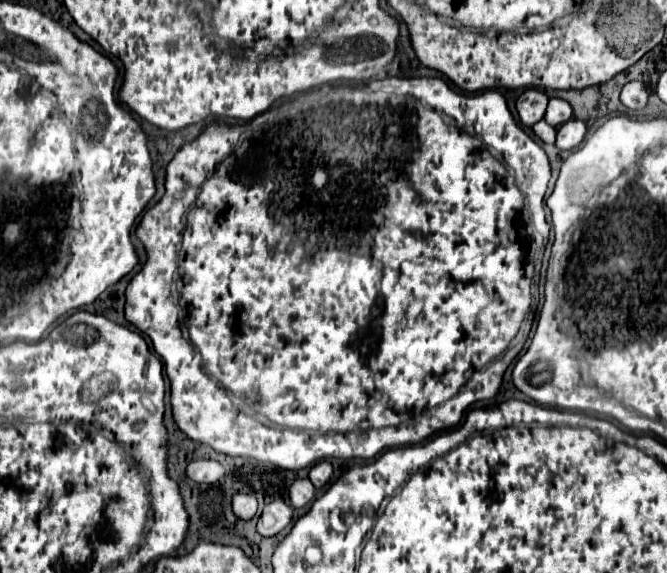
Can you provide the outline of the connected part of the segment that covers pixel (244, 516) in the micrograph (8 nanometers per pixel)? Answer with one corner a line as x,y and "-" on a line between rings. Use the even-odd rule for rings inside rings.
234,494
234,496
232,496
232,512
234,512
234,516
238,516
240,520
250,520
250,518
254,518
256,510
258,510
256,496
252,496
252,494

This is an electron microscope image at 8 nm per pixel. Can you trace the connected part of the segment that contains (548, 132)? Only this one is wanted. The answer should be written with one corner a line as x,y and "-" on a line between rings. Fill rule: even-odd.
540,120
538,124
534,124
532,128
534,128
534,134
536,134
542,142
554,144
554,140
556,140
556,128
552,128
550,124
546,124
544,120

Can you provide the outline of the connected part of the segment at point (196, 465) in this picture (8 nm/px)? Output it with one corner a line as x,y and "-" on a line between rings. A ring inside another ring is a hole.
196,460
190,462
186,468
186,476
194,482
206,482
212,484
224,476
224,468
214,460

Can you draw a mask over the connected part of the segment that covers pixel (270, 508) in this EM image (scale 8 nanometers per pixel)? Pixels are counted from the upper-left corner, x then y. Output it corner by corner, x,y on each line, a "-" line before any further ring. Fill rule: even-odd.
274,500
264,506
258,518
258,532
262,536
276,536
292,522
292,508
284,500

